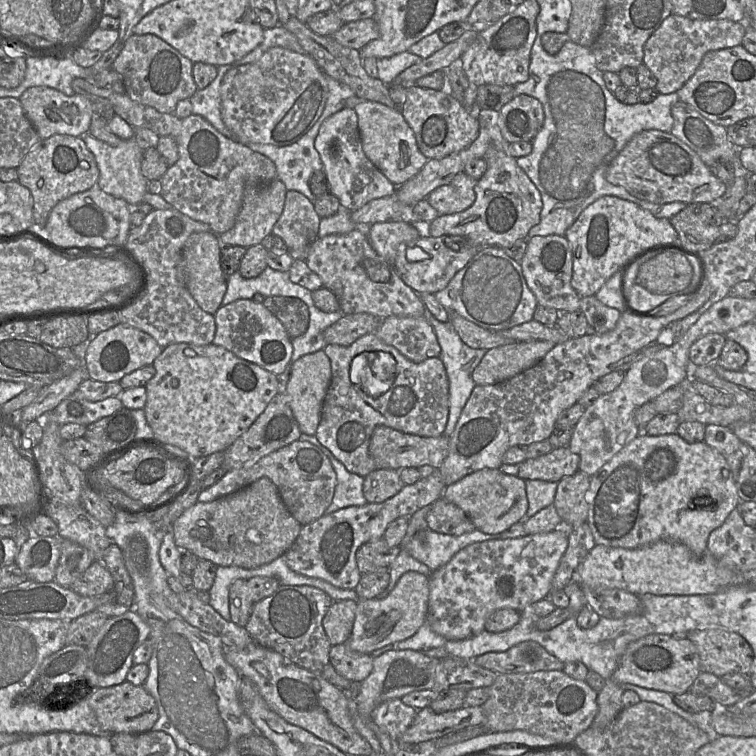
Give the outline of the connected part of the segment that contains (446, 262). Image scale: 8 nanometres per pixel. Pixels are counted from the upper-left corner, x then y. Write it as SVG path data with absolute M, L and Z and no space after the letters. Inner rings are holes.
M421 236L413 243L414 246L421 247L430 257L423 261L410 262L406 258L406 250L410 247L401 244L398 247L397 255L394 260L394 269L399 277L418 294L435 294L444 289L454 275L464 268L473 256L483 247L464 247L458 251L447 247L442 237Z

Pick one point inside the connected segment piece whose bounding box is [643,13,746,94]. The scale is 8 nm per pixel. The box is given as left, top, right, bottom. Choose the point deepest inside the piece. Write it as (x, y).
(673, 52)

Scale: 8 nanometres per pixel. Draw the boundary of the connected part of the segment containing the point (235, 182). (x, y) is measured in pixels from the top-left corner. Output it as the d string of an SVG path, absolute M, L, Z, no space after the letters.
M83 78L74 79L72 88L75 93L88 97L92 103L109 105L115 114L133 128L147 128L158 136L170 136L175 139L179 159L168 167L160 179L161 196L173 208L191 219L208 224L216 235L234 226L246 188L264 186L277 179L276 167L271 159L225 137L199 115L192 113L180 119L175 114L162 113L138 103L127 93L117 93L111 87L98 87Z

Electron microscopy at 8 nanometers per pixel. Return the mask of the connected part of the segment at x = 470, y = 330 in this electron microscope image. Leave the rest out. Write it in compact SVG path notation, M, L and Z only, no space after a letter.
M449 312L449 319L462 341L473 349L489 350L511 341L501 333L486 330L456 312Z

